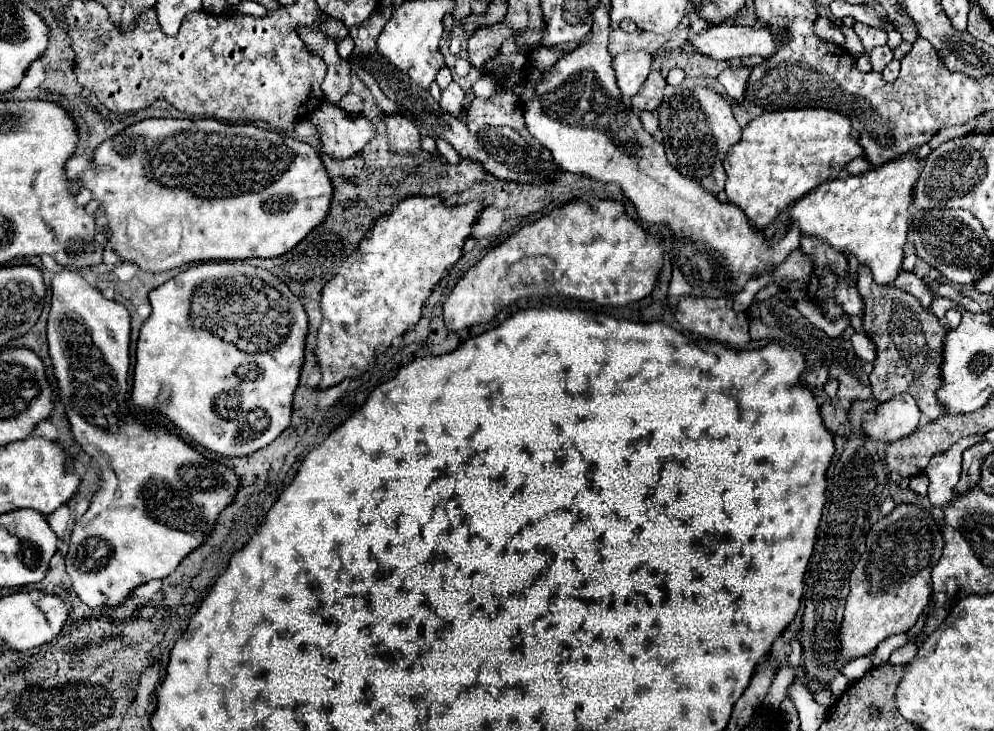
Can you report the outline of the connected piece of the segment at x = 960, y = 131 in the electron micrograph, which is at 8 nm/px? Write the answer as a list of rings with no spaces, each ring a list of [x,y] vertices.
[[[978,118],[969,121],[963,125],[955,125],[943,127],[934,137],[928,142],[929,147],[935,149],[938,145],[956,137],[970,133],[978,125]]]

